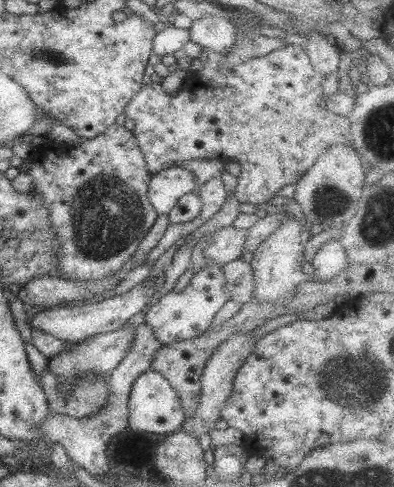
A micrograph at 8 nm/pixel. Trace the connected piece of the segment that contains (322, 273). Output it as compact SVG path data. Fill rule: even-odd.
M327 240L319 246L319 250L313 255L310 260L313 267L313 278L311 281L331 280L341 270L344 270L347 264L345 251L338 240Z

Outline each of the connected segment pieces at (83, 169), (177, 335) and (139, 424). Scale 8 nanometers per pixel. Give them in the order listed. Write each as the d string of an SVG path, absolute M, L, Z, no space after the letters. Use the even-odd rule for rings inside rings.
M113 123L105 128L105 131L103 131L101 135L86 140L79 140L72 145L56 144L51 139L39 142L38 144L40 146L39 152L37 155L31 156L31 167L29 167L26 174L30 175L31 184L33 184L33 189L29 190L32 198L39 200L42 206L49 211L49 226L53 228L55 240L57 240L55 270L67 280L99 280L105 278L105 276L111 276L113 272L117 272L117 270L129 260L129 256L135 252L139 242L143 240L143 237L158 217L158 214L148 202L148 196L146 195L149 186L148 182L152 174L147 171L147 167L145 167L142 152L138 149L132 131L127 131L123 125Z
M217 263L199 269L190 278L181 292L169 291L167 294L158 296L145 308L144 322L153 332L153 336L164 346L172 342L190 339L201 335L213 320L215 312L227 302L229 294L223 291L225 277L223 277L222 266Z
M149 368L141 372L131 385L128 395L128 429L153 434L173 434L184 423L184 409L173 387L158 372Z

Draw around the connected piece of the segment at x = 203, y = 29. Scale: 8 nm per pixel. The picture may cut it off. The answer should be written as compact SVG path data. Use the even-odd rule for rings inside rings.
M220 15L205 16L190 24L189 40L217 54L228 52L235 44L235 28L233 21Z

